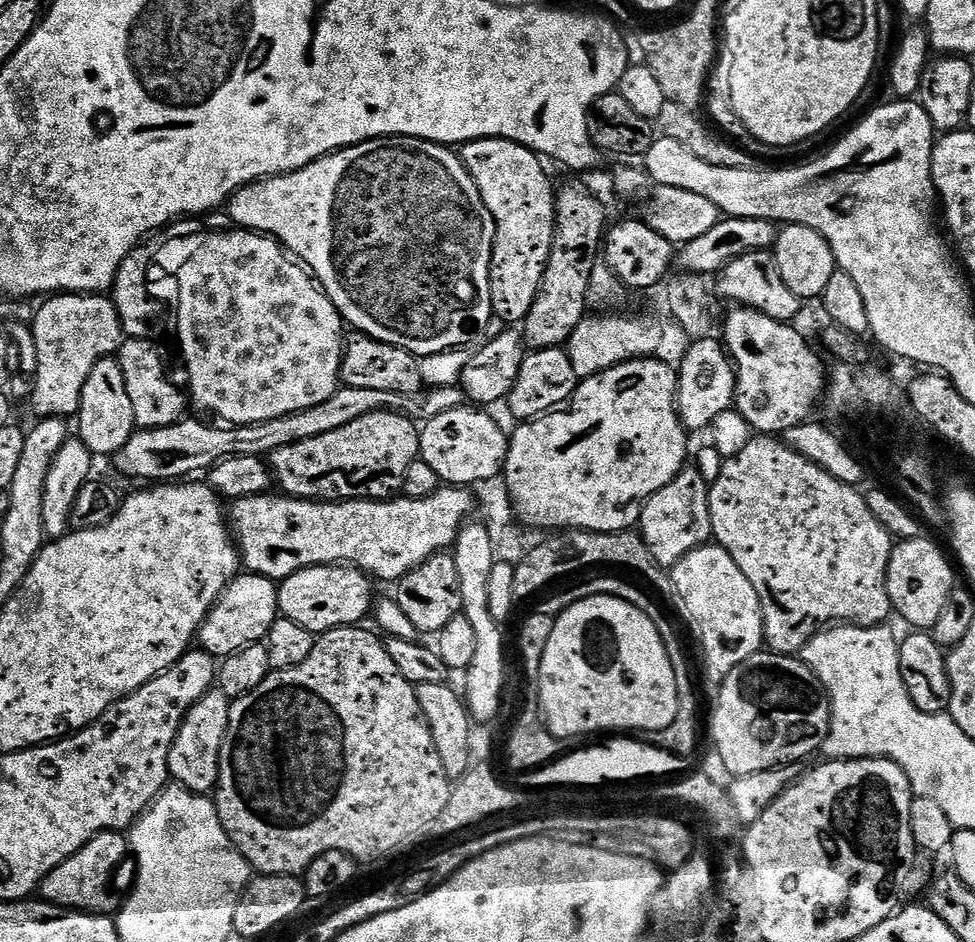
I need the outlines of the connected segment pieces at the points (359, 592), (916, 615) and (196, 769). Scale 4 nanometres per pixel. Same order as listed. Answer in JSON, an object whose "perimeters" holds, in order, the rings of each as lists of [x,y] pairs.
{"perimeters":[[[[320,564],[316,568],[298,570],[285,580],[279,581],[280,610],[279,615],[290,622],[298,622],[313,634],[329,632],[331,628],[356,626],[364,615],[374,608],[372,584],[367,572],[361,572],[351,566]]],[[[924,539],[899,541],[888,563],[888,596],[895,615],[916,630],[930,630],[938,622],[938,614],[942,614],[942,606],[946,606],[954,587],[952,568],[943,550],[934,541]]],[[[219,690],[208,693],[186,714],[182,726],[172,743],[168,759],[169,777],[179,787],[189,788],[191,792],[208,794],[215,789],[220,773],[220,755],[230,722],[232,701]]]]}

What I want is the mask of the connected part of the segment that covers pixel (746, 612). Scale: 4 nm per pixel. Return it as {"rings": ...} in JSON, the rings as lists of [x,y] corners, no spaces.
{"rings":[[[709,542],[698,550],[690,550],[682,562],[670,570],[670,588],[680,599],[680,608],[690,627],[700,639],[708,680],[718,686],[746,658],[765,647],[764,615],[758,590],[750,586],[750,578],[738,570],[738,562],[719,544]]]}

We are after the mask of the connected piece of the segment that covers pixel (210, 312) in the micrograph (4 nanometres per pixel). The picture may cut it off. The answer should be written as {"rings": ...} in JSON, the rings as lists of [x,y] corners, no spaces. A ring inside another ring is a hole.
{"rings":[[[234,227],[229,231],[212,231],[212,240],[192,256],[191,261],[174,277],[176,284],[176,336],[180,339],[180,352],[184,355],[184,364],[188,367],[188,388],[190,400],[200,408],[209,408],[221,416],[221,421],[229,425],[261,424],[270,422],[270,418],[282,418],[298,410],[310,410],[310,406],[322,406],[330,394],[341,387],[340,363],[344,357],[346,343],[346,325],[334,302],[316,283],[316,277],[288,251],[270,236],[262,232],[250,232],[246,228]]]}

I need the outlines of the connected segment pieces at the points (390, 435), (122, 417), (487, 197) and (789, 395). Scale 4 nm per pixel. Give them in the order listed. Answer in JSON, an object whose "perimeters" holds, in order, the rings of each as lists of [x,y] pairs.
{"perimeters":[[[[375,412],[366,414],[362,418],[357,418],[355,422],[350,422],[350,426],[342,426],[342,430],[330,430],[330,434],[318,434],[318,438],[306,438],[306,442],[294,442],[290,446],[282,446],[282,450],[272,453],[270,457],[270,467],[275,483],[280,484],[279,491],[286,496],[293,496],[295,500],[318,500],[321,502],[339,502],[341,500],[391,500],[399,497],[404,490],[404,475],[410,467],[410,462],[414,462],[420,455],[420,428],[417,421],[412,417],[399,412]]],[[[119,359],[103,360],[94,366],[94,370],[90,370],[90,378],[86,378],[86,386],[82,386],[80,402],[84,429],[78,432],[78,438],[92,451],[93,457],[115,457],[137,431],[134,406],[130,406],[130,394],[126,394],[126,378],[122,378]]],[[[499,138],[469,140],[459,149],[458,155],[474,178],[478,194],[482,194],[482,202],[486,202],[486,210],[490,210],[496,223],[490,262],[490,302],[493,317],[497,321],[505,320],[508,323],[505,325],[508,326],[519,325],[526,318],[526,314],[530,314],[530,306],[534,306],[534,298],[540,289],[546,262],[550,258],[550,246],[554,242],[556,192],[548,181],[548,172],[544,169],[545,161],[532,149],[518,142]]],[[[733,307],[732,316],[724,320],[722,343],[728,349],[736,370],[736,398],[734,409],[748,424],[784,424],[791,426],[805,423],[812,411],[817,411],[826,392],[826,368],[820,365],[804,336],[791,323],[775,320],[753,308]]]]}

